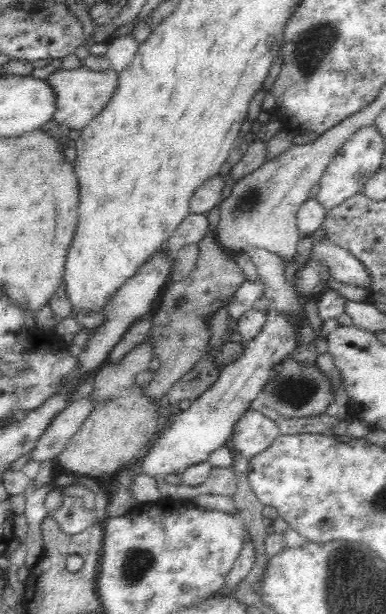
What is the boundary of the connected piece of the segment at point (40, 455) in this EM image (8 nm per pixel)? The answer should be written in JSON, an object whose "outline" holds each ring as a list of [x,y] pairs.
{"outline":[[[89,397],[70,403],[65,409],[61,409],[41,433],[37,445],[30,452],[30,459],[40,462],[54,460],[63,449],[66,449],[69,439],[75,435],[87,415],[96,406],[95,400]]]}

